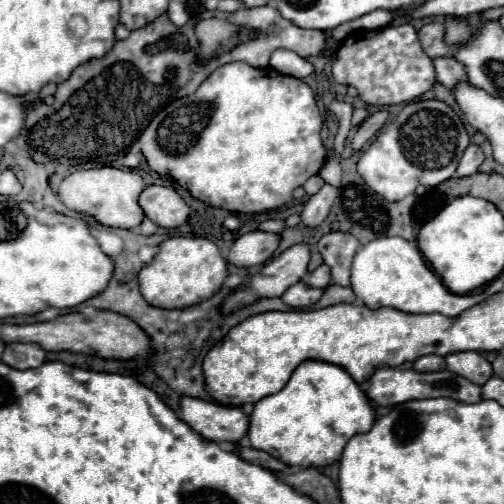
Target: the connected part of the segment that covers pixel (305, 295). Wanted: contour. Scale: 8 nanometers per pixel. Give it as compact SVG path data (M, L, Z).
M298 282L282 294L282 302L288 304L290 308L310 308L320 300L320 296L322 296L320 288L306 288L302 282Z

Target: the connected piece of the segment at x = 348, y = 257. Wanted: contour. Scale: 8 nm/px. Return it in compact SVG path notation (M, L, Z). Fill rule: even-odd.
M330 232L320 238L316 248L322 254L324 262L330 266L334 284L348 286L350 284L350 264L352 264L354 252L360 248L360 242L352 234Z

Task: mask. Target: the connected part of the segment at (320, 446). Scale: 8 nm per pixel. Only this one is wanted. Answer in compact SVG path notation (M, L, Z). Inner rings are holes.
M302 362L288 384L254 404L248 426L250 446L264 450L288 466L326 466L340 458L342 448L356 434L368 432L374 424L374 410L366 394L350 374L328 362Z

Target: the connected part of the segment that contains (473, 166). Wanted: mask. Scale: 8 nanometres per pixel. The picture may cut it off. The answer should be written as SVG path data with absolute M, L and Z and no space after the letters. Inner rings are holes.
M470 144L470 146L466 148L466 152L464 152L460 164L458 164L456 174L458 174L458 176L470 176L470 174L476 174L478 166L482 164L482 160L484 160L484 154L482 154L480 146Z

